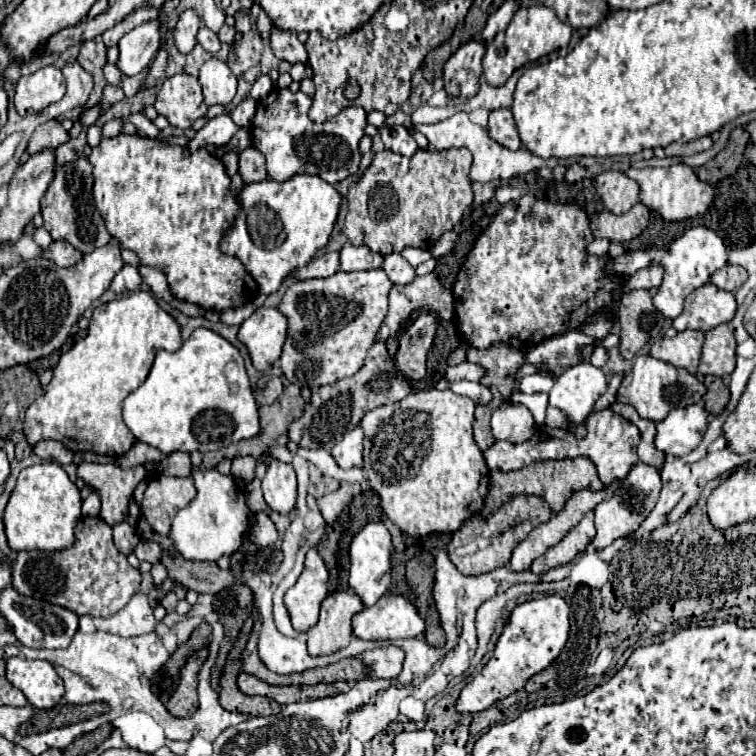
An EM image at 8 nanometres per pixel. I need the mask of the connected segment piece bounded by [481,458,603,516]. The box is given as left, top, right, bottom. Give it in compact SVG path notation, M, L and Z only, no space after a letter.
M573 458L573 460L545 460L545 462L537 462L531 466L525 466L521 470L511 470L511 472L499 472L493 470L491 472L491 484L489 484L489 494L485 498L485 508L481 510L483 516L493 514L503 502L507 502L511 496L517 494L533 494L533 496L541 496L553 512L559 512L565 504L565 500L577 492L577 490L601 490L603 484L597 478L597 470L593 466L593 462L589 462L589 458Z

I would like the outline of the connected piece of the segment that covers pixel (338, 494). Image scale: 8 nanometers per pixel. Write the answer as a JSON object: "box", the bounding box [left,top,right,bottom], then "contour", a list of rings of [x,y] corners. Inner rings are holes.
{"box":[317,484,353,522],"contour":[[[341,484],[339,490],[321,496],[317,500],[317,506],[319,506],[325,522],[333,522],[349,506],[351,498],[353,498],[353,486],[351,484]]]}

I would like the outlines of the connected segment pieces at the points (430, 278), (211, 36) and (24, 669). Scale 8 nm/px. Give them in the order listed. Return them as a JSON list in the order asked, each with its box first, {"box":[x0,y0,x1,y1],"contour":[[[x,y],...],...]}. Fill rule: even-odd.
[{"box":[385,274,455,334],"contour":[[[435,274],[417,276],[411,284],[393,286],[389,292],[389,312],[385,324],[389,326],[391,334],[395,334],[403,320],[417,308],[425,308],[437,312],[439,318],[451,320],[455,312],[453,294],[441,286]]]},{"box":[197,26,219,54],"contour":[[[201,26],[199,28],[199,34],[197,34],[197,42],[211,54],[215,54],[219,50],[219,38],[215,32],[211,32],[207,26]]]},{"box":[7,660,63,710],"contour":[[[7,660],[7,680],[19,688],[37,710],[51,710],[63,696],[63,680],[45,660]]]}]

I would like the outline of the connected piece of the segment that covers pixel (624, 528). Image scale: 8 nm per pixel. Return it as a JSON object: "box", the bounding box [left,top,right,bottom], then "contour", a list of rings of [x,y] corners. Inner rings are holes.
{"box":[593,462,661,550],"contour":[[[637,462],[629,474],[621,480],[621,488],[605,502],[595,506],[595,526],[597,526],[597,536],[593,538],[593,548],[595,550],[603,550],[605,546],[609,546],[613,540],[623,538],[631,532],[635,532],[639,528],[639,524],[647,518],[647,514],[653,510],[653,506],[657,504],[661,492],[661,478],[657,468],[647,466],[643,462]]]}

